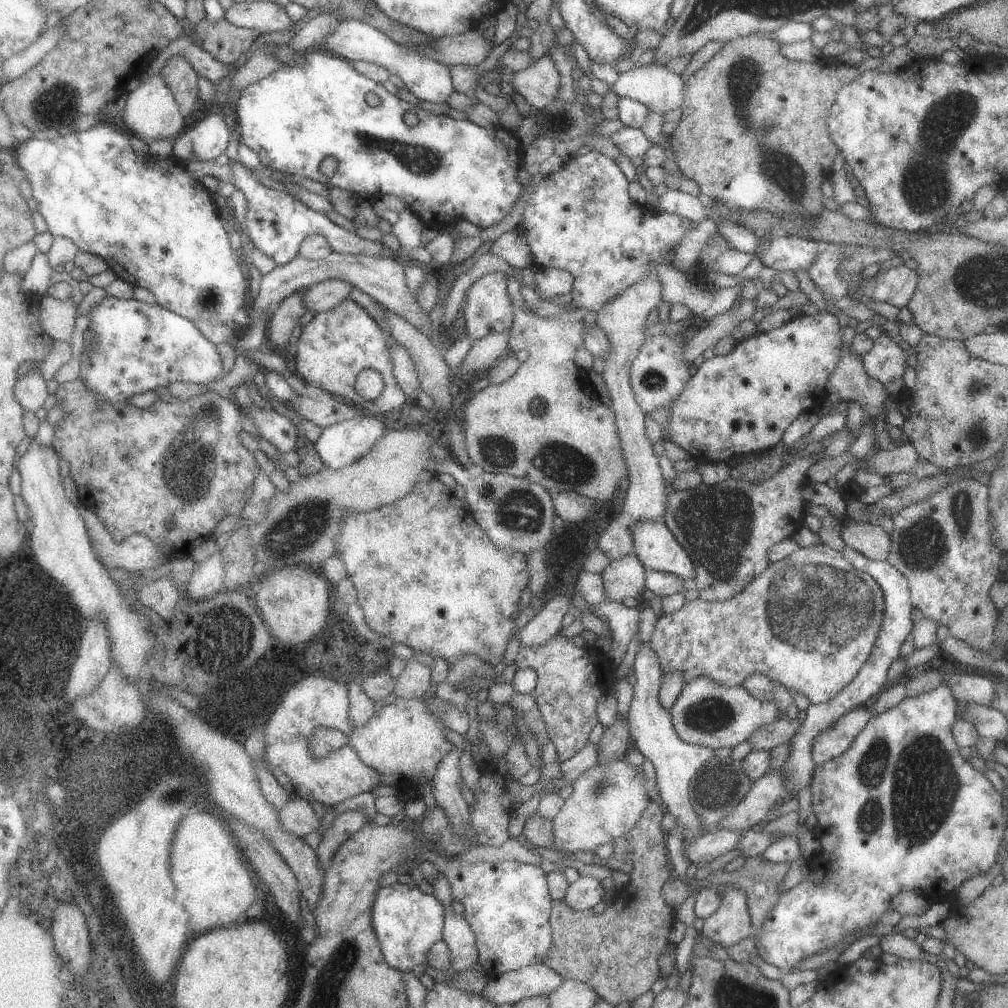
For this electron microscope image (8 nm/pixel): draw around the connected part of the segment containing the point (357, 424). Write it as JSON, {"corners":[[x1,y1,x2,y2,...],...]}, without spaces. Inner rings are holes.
{"corners":[[363,412,357,417,334,423,323,429,317,442,314,443,314,448,324,467,339,469,368,453,374,443,385,433,384,426,381,416]]}

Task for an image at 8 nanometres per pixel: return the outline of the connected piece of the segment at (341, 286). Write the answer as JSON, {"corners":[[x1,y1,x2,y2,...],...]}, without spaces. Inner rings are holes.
{"corners":[[328,279,303,289,306,311,319,313,330,310,342,302,352,286,338,279]]}

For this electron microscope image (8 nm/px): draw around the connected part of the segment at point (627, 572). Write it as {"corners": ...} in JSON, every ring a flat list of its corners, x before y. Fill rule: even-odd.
{"corners":[[634,552,610,561,600,576,605,587,605,600,619,602,628,596,640,598,645,588,645,568]]}

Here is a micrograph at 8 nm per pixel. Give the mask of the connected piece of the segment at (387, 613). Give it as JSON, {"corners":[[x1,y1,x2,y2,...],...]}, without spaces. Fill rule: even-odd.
{"corners":[[431,472,431,480,417,480,415,485,398,500,384,505,369,513,345,513,341,523,341,533,337,536,335,556,343,561,348,578,352,581,356,590,356,604,362,608,366,624,370,630,377,632,387,641,402,643,414,651,425,652,432,657,442,657,448,662,459,659,465,654,475,654,484,662,496,666,503,660,507,644,516,632,514,620,520,612,518,603,522,590,529,584,529,570,526,558,520,553,501,551,489,536,478,526,475,516,470,512,466,502,459,500,454,493,442,484,436,472]]}

